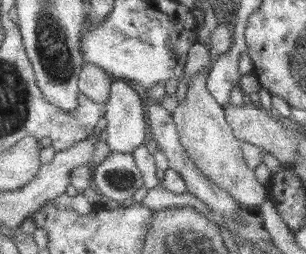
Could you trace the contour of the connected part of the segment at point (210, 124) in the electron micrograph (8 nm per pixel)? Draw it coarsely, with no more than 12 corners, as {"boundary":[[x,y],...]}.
{"boundary":[[189,80],[172,116],[202,174],[243,208],[265,185],[245,163],[224,107],[206,90]]}

